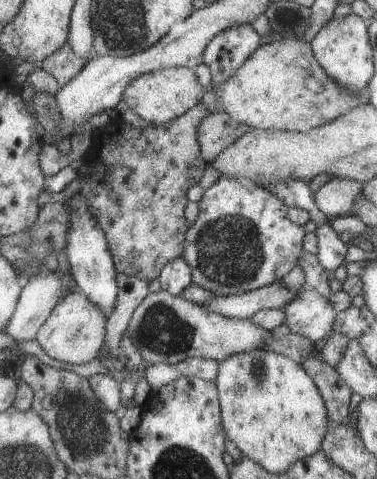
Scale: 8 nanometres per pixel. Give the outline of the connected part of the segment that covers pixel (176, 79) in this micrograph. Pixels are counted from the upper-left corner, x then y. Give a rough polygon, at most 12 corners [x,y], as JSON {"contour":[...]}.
{"contour":[[170,67],[130,81],[123,101],[163,125],[207,90],[193,69]]}

